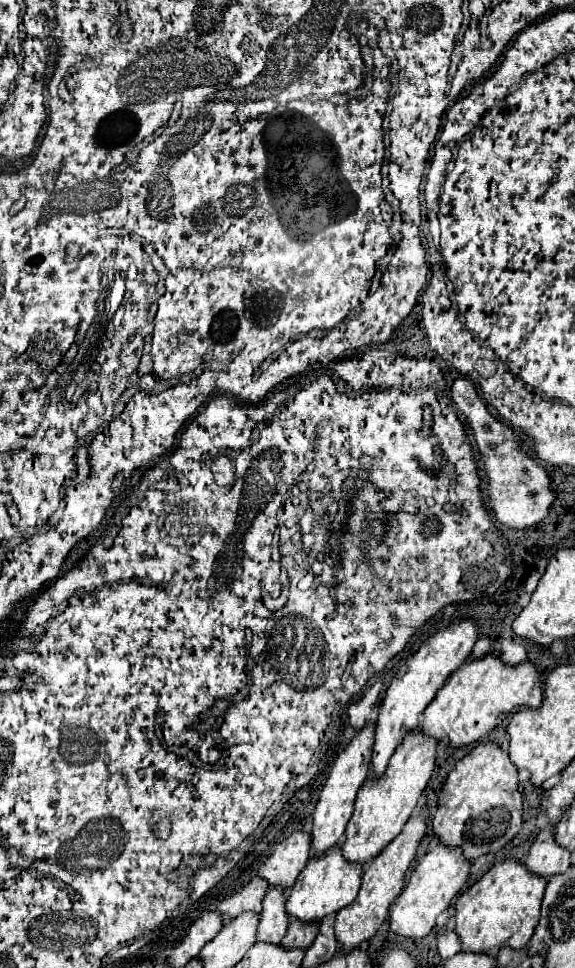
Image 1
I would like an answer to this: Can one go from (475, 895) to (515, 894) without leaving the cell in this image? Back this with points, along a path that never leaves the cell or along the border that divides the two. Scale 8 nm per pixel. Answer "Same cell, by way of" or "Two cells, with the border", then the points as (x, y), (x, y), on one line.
Same cell, by way of (495, 902)

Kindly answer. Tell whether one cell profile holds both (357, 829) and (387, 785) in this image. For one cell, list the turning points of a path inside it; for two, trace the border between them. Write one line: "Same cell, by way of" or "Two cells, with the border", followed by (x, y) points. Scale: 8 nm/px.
Same cell, by way of (366, 807)

